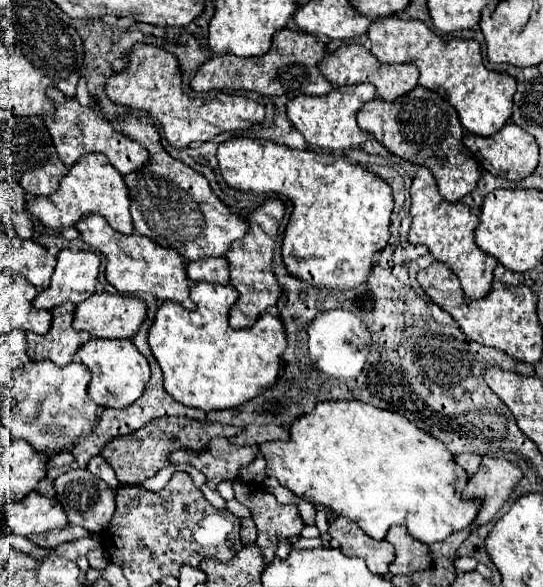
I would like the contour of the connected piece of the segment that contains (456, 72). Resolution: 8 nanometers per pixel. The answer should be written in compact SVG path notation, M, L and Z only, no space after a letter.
M384 16L374 20L368 28L368 38L372 42L370 50L380 62L418 64L418 84L444 92L450 104L458 110L464 130L478 136L492 136L494 132L504 128L508 118L512 116L516 80L508 74L488 70L482 62L480 44L476 40L464 40L444 34L440 36L420 20L402 20L398 16Z

